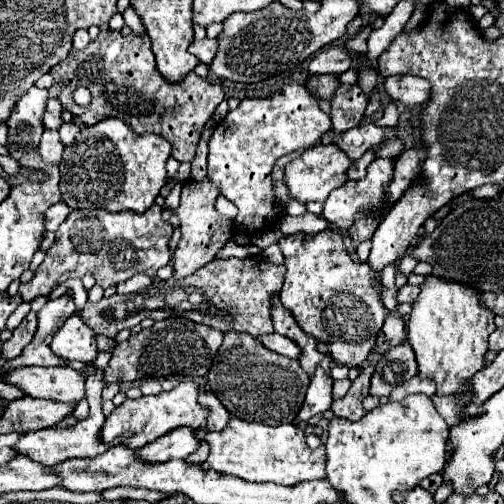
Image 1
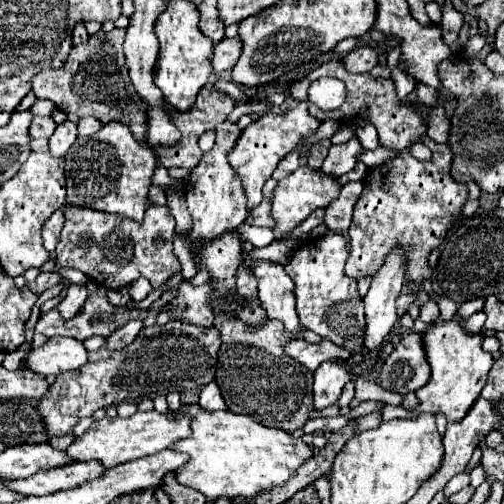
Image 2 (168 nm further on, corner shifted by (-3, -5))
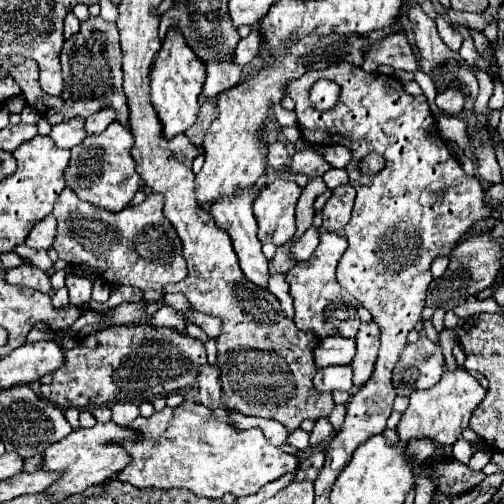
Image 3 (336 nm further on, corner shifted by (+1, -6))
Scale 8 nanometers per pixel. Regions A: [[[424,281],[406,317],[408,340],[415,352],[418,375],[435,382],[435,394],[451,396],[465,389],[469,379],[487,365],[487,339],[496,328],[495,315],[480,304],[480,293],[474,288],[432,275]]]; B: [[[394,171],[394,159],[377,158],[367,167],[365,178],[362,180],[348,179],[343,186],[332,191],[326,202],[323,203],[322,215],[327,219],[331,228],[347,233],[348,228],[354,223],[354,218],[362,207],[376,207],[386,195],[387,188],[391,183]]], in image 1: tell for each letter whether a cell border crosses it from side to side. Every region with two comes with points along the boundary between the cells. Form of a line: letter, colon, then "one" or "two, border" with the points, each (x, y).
A: one
B: one

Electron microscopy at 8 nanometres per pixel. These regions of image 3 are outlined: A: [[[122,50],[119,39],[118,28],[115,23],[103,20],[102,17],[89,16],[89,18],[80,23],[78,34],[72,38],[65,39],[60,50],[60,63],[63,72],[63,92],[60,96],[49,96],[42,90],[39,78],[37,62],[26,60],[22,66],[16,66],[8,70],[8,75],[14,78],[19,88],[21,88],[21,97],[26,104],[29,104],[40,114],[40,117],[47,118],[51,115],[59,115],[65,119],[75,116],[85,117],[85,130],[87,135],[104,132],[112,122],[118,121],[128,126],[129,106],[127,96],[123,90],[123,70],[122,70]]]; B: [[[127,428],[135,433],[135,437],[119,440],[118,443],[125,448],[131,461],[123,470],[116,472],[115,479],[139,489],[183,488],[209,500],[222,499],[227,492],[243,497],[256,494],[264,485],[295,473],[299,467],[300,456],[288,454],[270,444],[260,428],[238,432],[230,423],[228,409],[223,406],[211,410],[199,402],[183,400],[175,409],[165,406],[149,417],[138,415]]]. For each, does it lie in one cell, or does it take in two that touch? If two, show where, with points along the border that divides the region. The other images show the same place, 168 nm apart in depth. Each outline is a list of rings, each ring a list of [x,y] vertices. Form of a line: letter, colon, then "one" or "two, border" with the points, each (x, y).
A: two, border (85, 117), (110, 107), (115, 112), (117, 120)
B: one

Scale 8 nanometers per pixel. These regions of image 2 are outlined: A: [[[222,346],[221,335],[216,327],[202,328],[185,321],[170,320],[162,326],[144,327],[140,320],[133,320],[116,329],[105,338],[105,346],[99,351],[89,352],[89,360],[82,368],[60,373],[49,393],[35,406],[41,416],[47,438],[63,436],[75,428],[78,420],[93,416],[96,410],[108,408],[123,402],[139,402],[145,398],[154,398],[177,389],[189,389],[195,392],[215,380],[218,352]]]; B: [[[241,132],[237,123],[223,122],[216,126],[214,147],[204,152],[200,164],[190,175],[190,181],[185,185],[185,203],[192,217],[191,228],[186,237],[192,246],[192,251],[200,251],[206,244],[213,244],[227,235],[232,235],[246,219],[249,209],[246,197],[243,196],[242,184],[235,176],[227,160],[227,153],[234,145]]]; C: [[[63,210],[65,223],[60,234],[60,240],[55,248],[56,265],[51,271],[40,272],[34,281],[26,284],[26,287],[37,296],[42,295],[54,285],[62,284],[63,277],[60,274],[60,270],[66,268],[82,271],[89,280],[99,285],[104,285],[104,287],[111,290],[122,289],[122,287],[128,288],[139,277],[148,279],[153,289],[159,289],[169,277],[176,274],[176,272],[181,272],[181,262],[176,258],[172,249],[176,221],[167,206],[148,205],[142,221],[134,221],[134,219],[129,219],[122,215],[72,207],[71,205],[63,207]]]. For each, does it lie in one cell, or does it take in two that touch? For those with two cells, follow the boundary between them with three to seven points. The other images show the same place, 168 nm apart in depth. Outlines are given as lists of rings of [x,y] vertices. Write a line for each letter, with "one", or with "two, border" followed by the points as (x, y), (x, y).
A: two, border (144, 327), (137, 333), (132, 342), (120, 350), (109, 350), (104, 346)
B: one
C: one

